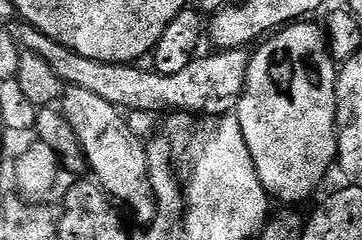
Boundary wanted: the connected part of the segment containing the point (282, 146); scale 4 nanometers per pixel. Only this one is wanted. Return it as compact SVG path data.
M303 19L293 22L267 36L250 53L250 62L247 64L246 81L243 83L242 94L237 99L236 116L240 123L240 131L244 135L244 143L248 143L248 155L252 155L252 163L256 167L256 175L260 183L266 188L267 194L278 203L298 203L306 201L318 189L318 184L326 177L330 165L335 164L338 156L338 124L336 123L336 83L338 82L339 62L331 53L327 30L321 24L309 25L309 20Z

